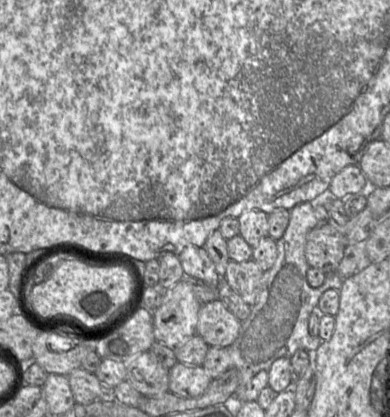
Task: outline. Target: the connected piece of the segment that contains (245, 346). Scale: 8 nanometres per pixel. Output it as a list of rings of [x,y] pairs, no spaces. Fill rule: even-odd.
[[[328,190],[311,201],[300,203],[290,209],[290,219],[283,236],[276,241],[277,258],[274,265],[264,271],[260,281],[260,292],[256,302],[251,306],[248,317],[241,321],[237,339],[228,347],[233,367],[239,373],[240,384],[247,386],[252,378],[260,371],[268,371],[279,358],[291,357],[296,351],[307,349],[316,351],[323,342],[310,333],[308,321],[312,311],[318,308],[321,295],[328,289],[340,290],[345,278],[337,272],[326,274],[324,283],[317,288],[309,285],[306,279],[309,265],[305,257],[306,236],[310,230],[320,223],[327,222],[326,201],[334,197]]]

